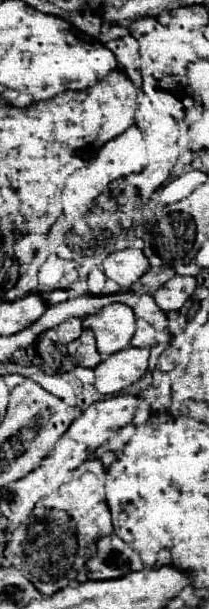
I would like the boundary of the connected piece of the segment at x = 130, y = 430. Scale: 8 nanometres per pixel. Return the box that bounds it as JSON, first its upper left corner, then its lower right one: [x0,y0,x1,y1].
[108,423,136,451]

